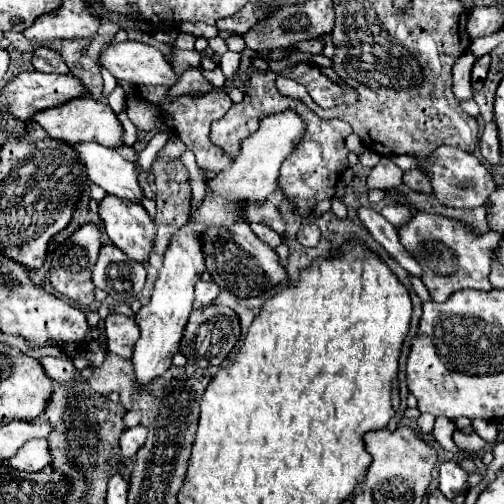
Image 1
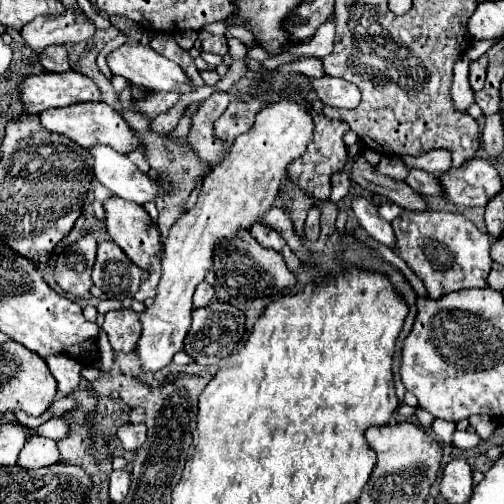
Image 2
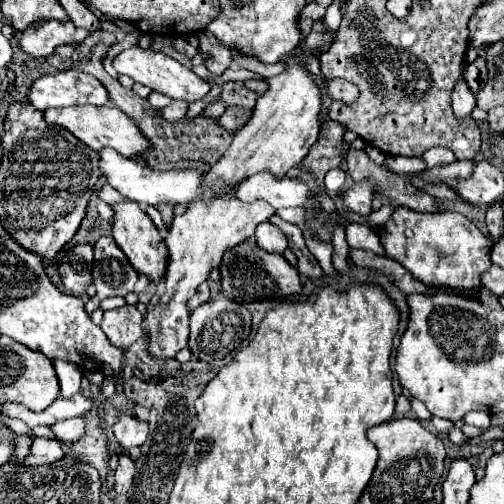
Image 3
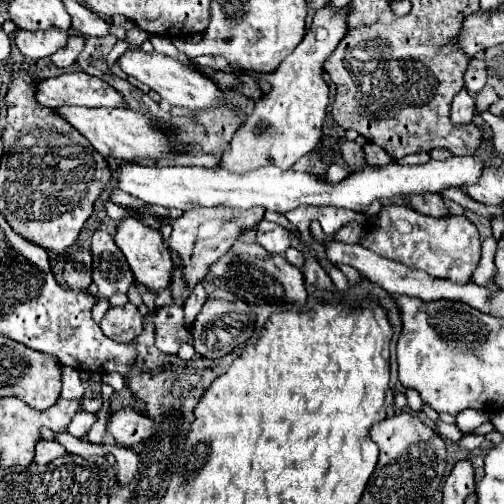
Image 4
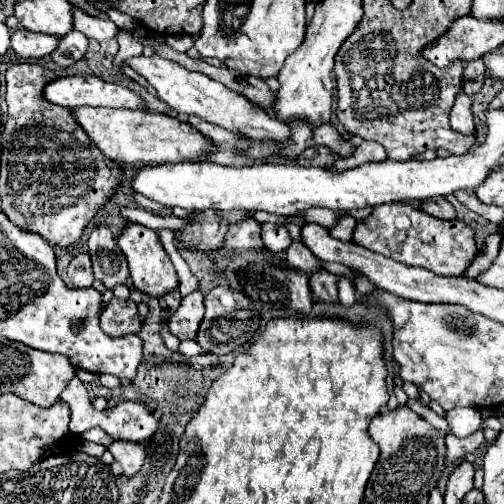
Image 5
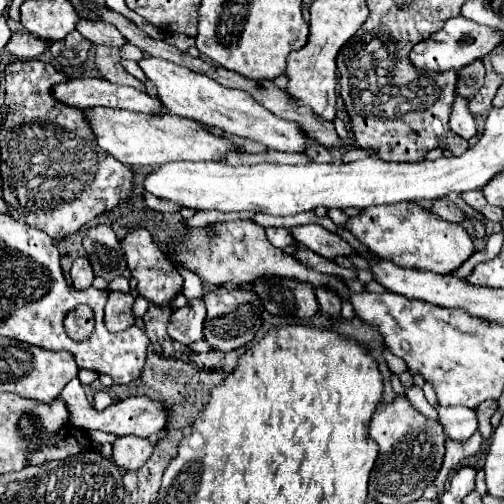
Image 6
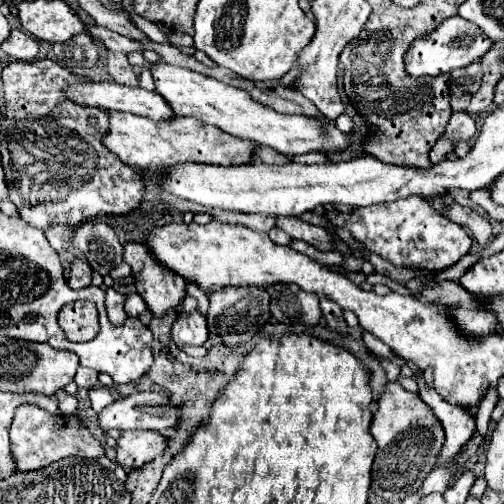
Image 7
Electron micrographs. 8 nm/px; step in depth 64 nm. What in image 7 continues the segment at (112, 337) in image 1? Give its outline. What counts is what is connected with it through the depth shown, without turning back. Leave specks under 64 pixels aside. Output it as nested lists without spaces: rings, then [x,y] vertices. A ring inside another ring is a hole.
[[[114,288],[106,290],[106,312],[108,312],[108,318],[112,320],[112,324],[116,324],[116,326],[124,324],[124,320],[128,318],[128,314],[124,310],[126,298],[128,298],[128,294],[118,292]]]

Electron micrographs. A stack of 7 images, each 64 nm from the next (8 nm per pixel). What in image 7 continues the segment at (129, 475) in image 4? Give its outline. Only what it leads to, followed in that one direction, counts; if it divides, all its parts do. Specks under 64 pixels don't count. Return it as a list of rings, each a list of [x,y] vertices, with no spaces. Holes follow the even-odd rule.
[[[154,430],[124,432],[116,440],[116,462],[126,470],[136,470],[158,456],[166,446],[166,438]]]

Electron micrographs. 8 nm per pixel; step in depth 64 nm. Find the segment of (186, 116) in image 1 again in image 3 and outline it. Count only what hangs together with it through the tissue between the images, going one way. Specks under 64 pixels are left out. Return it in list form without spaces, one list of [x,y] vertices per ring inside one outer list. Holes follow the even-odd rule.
[[[216,100],[216,102],[210,102],[206,108],[204,108],[204,112],[202,112],[202,116],[204,118],[212,118],[212,120],[218,120],[222,114],[224,114],[224,110],[226,110],[226,104],[222,102],[222,100]]]

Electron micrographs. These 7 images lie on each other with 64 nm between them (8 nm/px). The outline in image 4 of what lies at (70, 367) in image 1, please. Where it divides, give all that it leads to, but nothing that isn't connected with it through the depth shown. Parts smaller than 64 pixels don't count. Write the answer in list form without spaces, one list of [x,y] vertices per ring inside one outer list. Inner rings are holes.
[[[62,366],[62,398],[80,400],[84,396],[84,386],[80,382],[78,370],[70,366]]]

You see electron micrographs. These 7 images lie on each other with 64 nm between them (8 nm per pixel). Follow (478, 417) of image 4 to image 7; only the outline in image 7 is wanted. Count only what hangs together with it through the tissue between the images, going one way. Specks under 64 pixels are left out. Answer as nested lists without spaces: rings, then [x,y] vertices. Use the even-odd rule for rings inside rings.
[[[422,374],[418,376],[418,388],[420,388],[420,398],[432,408],[432,412],[436,414],[436,418],[440,420],[440,424],[444,426],[444,432],[446,432],[446,442],[438,456],[438,464],[442,464],[448,456],[456,454],[468,438],[472,438],[472,434],[476,432],[476,420],[470,410],[466,410],[462,406],[446,404],[432,388],[428,388],[424,384]]]

